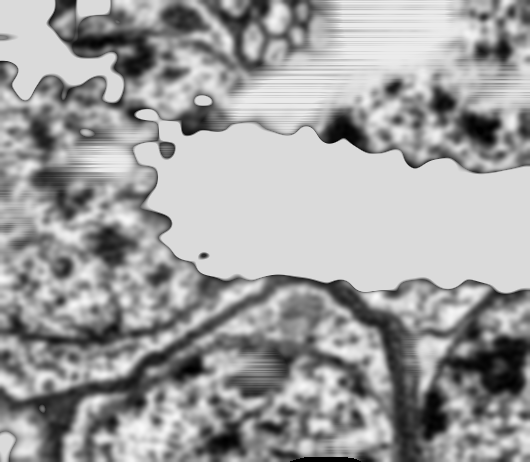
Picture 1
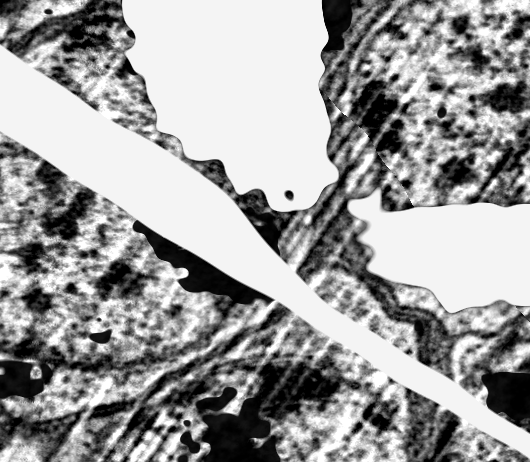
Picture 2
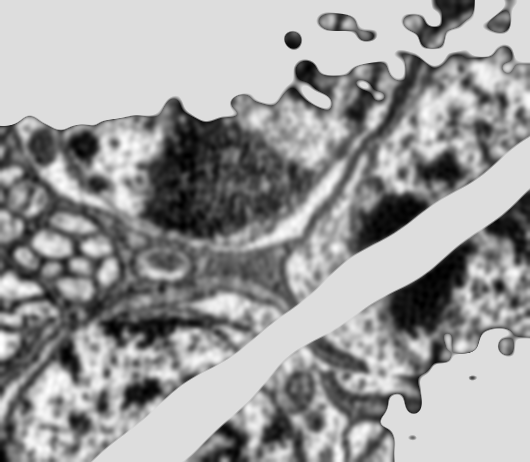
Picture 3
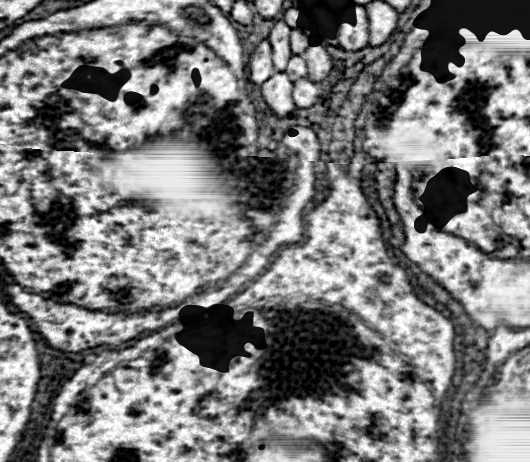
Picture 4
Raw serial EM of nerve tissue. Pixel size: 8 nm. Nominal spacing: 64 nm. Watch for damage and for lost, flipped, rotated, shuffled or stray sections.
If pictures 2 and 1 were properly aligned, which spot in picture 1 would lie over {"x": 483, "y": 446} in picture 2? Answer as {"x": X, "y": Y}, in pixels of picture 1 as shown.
{"x": 467, "y": 418}

